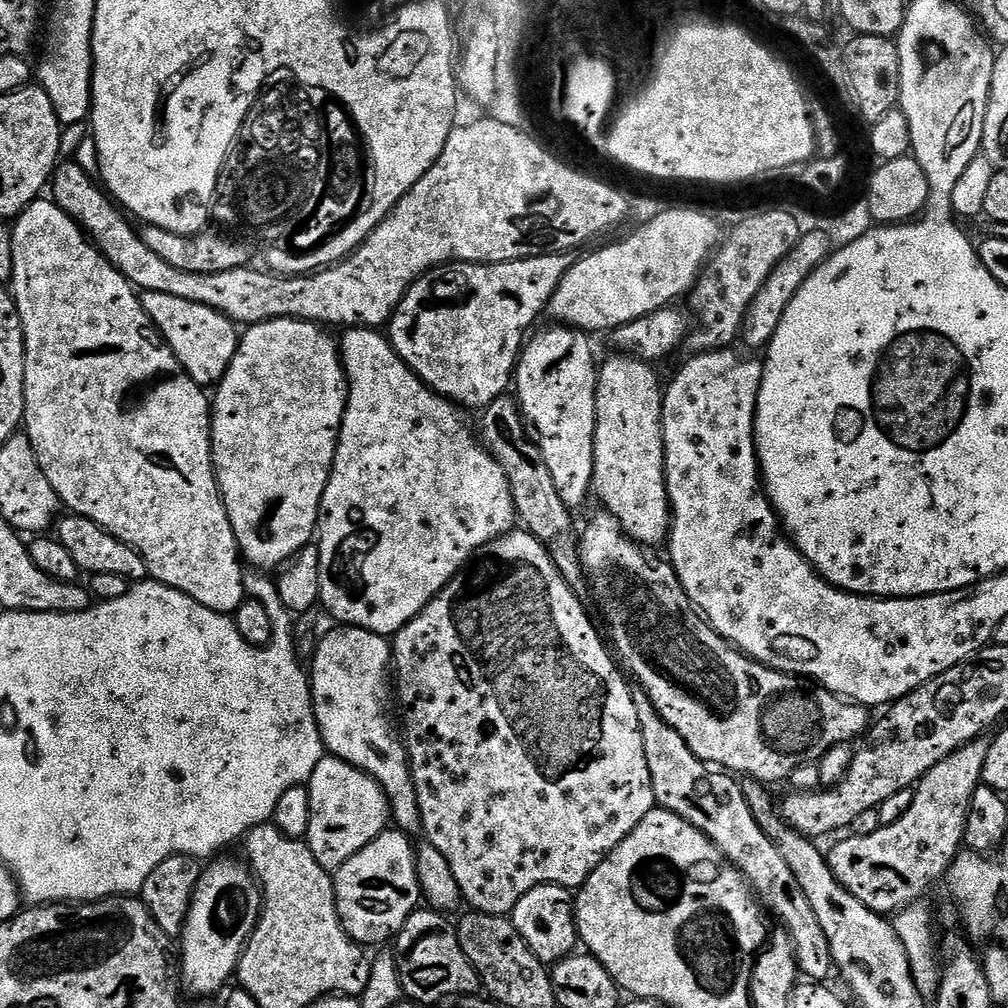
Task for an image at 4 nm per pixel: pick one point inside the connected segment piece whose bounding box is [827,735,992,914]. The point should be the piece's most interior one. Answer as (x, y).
(890, 870)

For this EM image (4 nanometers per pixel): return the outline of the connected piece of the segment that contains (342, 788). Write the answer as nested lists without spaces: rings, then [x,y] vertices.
[[[331,754],[321,758],[318,766],[314,766],[314,774],[308,779],[306,787],[309,792],[309,828],[306,843],[323,868],[341,868],[351,856],[362,850],[362,846],[374,842],[374,838],[378,838],[378,834],[382,834],[389,827],[388,796],[382,790],[382,786],[370,774],[342,758]]]

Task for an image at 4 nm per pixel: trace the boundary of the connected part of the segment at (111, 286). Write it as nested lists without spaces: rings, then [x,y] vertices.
[[[41,198],[29,208],[24,209],[19,216],[15,217],[14,223],[11,225],[12,241],[14,242],[14,270],[12,271],[12,279],[10,281],[10,291],[16,302],[16,309],[20,315],[20,321],[24,327],[24,423],[26,435],[30,438],[30,442],[34,446],[34,454],[38,458],[38,466],[42,466],[42,474],[46,474],[46,482],[50,482],[50,486],[54,486],[54,490],[58,494],[61,505],[77,516],[85,516],[93,520],[98,526],[102,526],[114,538],[118,538],[122,543],[128,544],[141,556],[148,567],[149,577],[158,582],[162,582],[166,586],[176,588],[182,594],[186,594],[190,598],[194,598],[194,602],[202,602],[202,606],[206,606],[215,612],[225,614],[234,614],[238,610],[238,606],[242,606],[242,602],[246,598],[246,591],[243,588],[243,576],[246,568],[242,563],[240,555],[240,547],[236,541],[234,530],[230,526],[230,518],[226,514],[226,506],[222,502],[222,494],[220,487],[216,481],[216,468],[212,465],[212,405],[210,396],[201,385],[195,384],[189,376],[184,373],[184,368],[178,362],[178,358],[169,350],[168,345],[161,339],[161,334],[156,329],[156,325],[152,323],[152,319],[146,314],[146,310],[142,306],[137,289],[128,281],[112,263],[100,253],[100,249],[91,243],[84,231],[76,221],[68,217],[67,214],[60,209],[51,199]]]

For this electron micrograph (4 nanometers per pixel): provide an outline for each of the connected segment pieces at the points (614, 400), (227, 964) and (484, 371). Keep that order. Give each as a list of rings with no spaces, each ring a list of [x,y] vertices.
[[[612,354],[608,361],[599,365],[596,374],[596,429],[594,430],[594,474],[592,475],[592,486],[594,496],[601,500],[603,507],[614,518],[618,518],[620,528],[631,540],[635,540],[641,546],[648,544],[663,545],[667,541],[668,533],[672,527],[672,505],[668,503],[668,480],[664,477],[664,393],[662,380],[655,372],[653,365],[647,360],[640,359],[635,354]]]
[[[213,859],[209,863],[213,864],[201,871],[184,930],[178,937],[178,972],[184,975],[185,986],[196,996],[212,996],[235,977],[240,955],[260,921],[262,893],[251,867],[244,862],[220,859]]]
[[[575,251],[550,252],[546,256],[531,256],[505,264],[460,262],[449,267],[445,271],[449,272],[441,280],[436,274],[425,274],[412,283],[412,287],[392,315],[392,347],[411,366],[413,372],[439,396],[444,396],[465,409],[483,410],[490,402],[509,391],[514,380],[516,361],[520,359],[520,353],[529,335],[528,327],[539,318],[540,311],[543,313],[547,309],[562,278],[575,266],[577,259]]]

